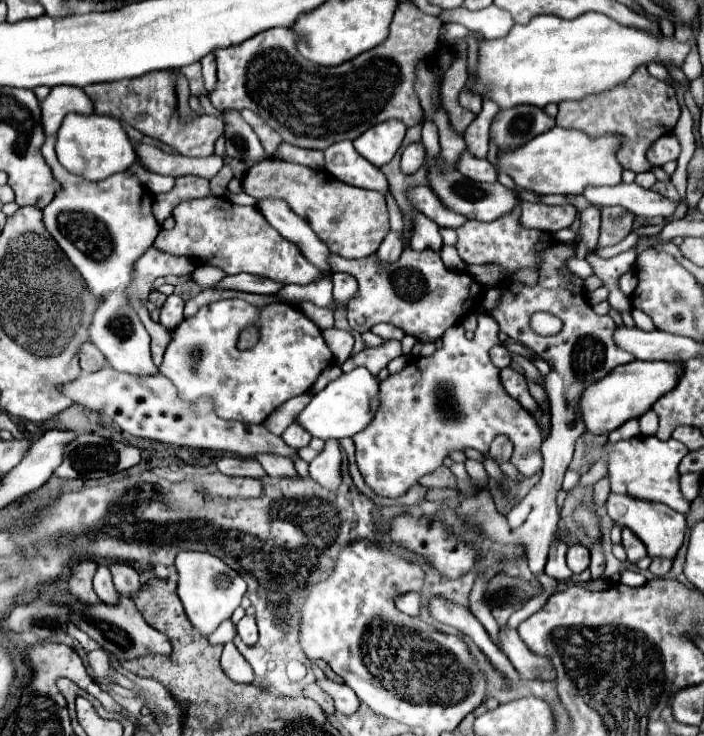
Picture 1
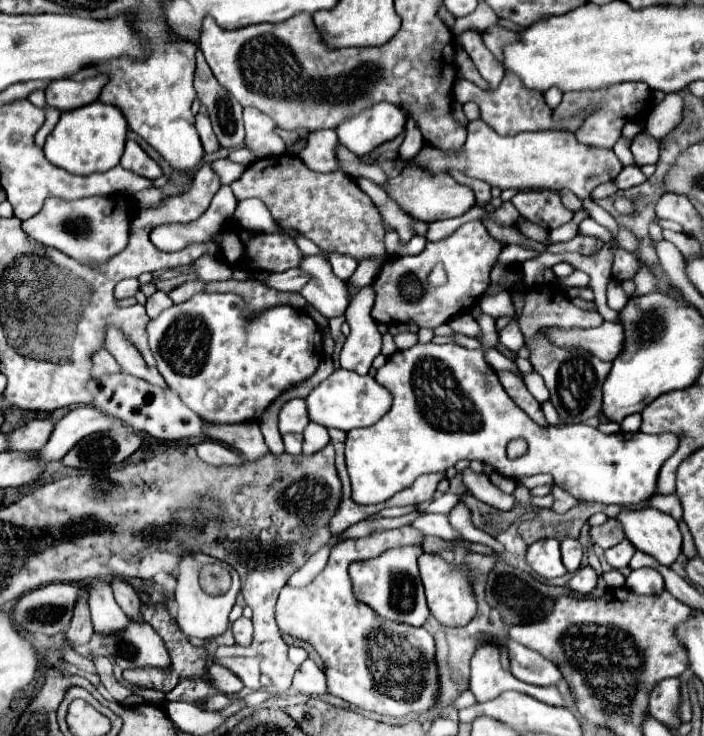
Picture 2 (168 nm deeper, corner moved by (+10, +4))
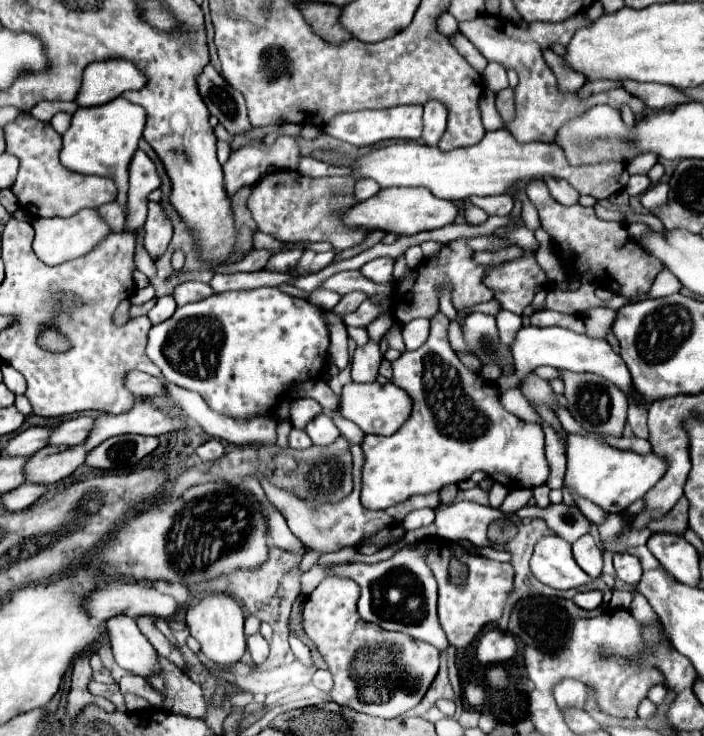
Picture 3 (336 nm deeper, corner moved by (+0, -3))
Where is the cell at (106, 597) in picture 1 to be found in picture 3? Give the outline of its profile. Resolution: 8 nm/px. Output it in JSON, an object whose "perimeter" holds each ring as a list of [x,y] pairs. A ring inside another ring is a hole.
{"perimeter":[[[114,616],[106,620],[106,632],[120,668],[142,678],[160,674],[158,652],[154,652],[154,646],[140,632],[136,620],[128,616]]]}

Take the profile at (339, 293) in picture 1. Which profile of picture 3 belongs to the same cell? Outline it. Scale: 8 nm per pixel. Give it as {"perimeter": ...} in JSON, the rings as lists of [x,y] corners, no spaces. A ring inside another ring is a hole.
{"perimeter":[[[384,256],[384,258],[376,258],[376,260],[368,262],[368,264],[364,264],[360,268],[360,272],[366,278],[370,278],[370,280],[374,280],[378,284],[384,284],[384,282],[392,280],[392,266],[394,266],[394,258]]]}

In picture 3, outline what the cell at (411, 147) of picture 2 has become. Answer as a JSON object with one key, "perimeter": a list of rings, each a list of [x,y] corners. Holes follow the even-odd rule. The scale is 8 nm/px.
{"perimeter":[[[430,100],[424,104],[424,134],[422,140],[428,146],[436,146],[446,130],[446,106],[440,100]]]}

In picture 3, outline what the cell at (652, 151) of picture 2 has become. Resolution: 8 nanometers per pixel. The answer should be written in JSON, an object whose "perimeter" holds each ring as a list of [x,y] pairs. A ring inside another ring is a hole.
{"perimeter":[[[642,154],[636,160],[626,164],[628,174],[648,174],[648,170],[658,162],[658,158],[654,154]]]}

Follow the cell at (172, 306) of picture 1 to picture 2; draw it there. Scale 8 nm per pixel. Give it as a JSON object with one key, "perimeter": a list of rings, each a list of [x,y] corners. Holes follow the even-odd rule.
{"perimeter":[[[156,291],[152,297],[148,297],[148,301],[146,301],[146,311],[148,311],[148,315],[154,319],[154,317],[158,317],[158,313],[162,313],[164,309],[168,309],[168,307],[172,307],[172,299],[168,297],[168,293],[164,293],[164,291]]]}

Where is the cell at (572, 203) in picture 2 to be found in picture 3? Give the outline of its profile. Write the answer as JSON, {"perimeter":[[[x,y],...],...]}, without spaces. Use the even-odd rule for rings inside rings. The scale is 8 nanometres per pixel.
{"perimeter":[[[544,178],[544,182],[548,184],[548,190],[552,194],[552,198],[560,204],[576,204],[578,202],[578,192],[566,182],[566,180],[558,180],[558,178]]]}

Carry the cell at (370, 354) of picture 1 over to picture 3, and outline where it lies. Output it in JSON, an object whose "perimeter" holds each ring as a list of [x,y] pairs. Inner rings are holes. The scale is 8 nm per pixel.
{"perimeter":[[[368,342],[362,348],[356,348],[352,360],[352,380],[354,382],[374,382],[378,376],[378,366],[382,362],[382,354],[376,342]]]}

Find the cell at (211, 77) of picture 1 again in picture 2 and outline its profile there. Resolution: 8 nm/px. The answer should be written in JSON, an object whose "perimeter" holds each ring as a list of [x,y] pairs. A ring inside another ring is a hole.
{"perimeter":[[[196,53],[196,77],[194,89],[198,93],[200,103],[206,107],[212,129],[222,147],[238,147],[244,141],[244,125],[242,125],[242,107],[238,101],[216,81],[204,55]]]}

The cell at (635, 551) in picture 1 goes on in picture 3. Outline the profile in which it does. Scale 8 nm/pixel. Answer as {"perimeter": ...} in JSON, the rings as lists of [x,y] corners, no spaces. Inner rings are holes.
{"perimeter":[[[614,554],[614,570],[616,576],[626,584],[638,584],[638,580],[642,578],[640,560],[630,554]]]}

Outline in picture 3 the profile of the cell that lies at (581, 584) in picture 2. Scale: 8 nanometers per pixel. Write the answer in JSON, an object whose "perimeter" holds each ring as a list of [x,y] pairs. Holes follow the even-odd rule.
{"perimeter":[[[600,590],[578,592],[572,600],[574,600],[580,608],[584,608],[584,610],[594,610],[594,608],[600,606],[600,602],[602,602],[602,592],[600,592]]]}

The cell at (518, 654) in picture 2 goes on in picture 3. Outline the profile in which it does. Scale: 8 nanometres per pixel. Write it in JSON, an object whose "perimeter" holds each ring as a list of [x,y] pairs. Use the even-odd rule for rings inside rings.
{"perimeter":[[[562,680],[556,688],[554,688],[554,696],[556,696],[556,702],[558,702],[558,708],[568,708],[568,706],[574,706],[574,708],[584,708],[588,696],[590,696],[590,688],[578,680]]]}

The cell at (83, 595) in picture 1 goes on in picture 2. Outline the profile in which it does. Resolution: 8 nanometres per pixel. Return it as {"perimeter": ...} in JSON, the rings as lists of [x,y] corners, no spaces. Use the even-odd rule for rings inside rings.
{"perimeter":[[[80,597],[80,601],[76,601],[76,609],[72,615],[70,629],[66,631],[66,637],[72,643],[88,643],[92,635],[94,635],[94,629],[92,629],[92,621],[90,621],[88,601],[86,601],[86,597]]]}

